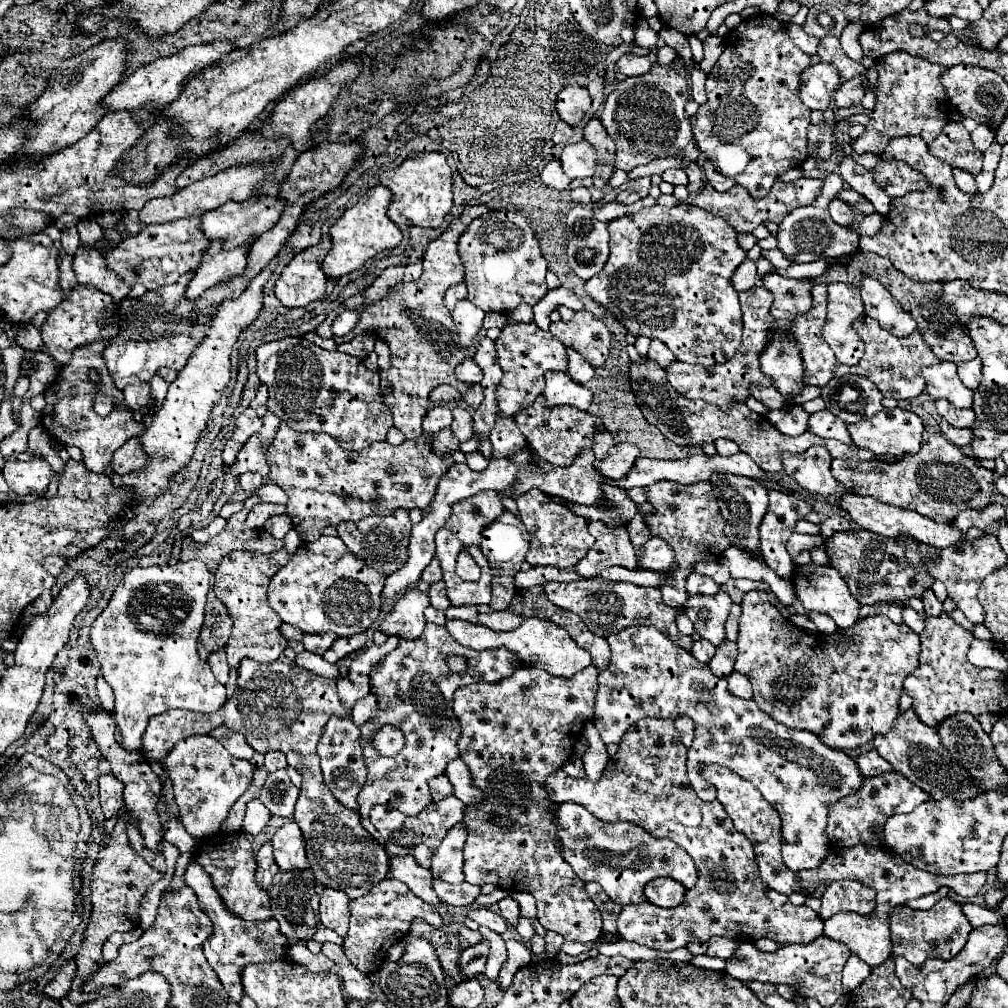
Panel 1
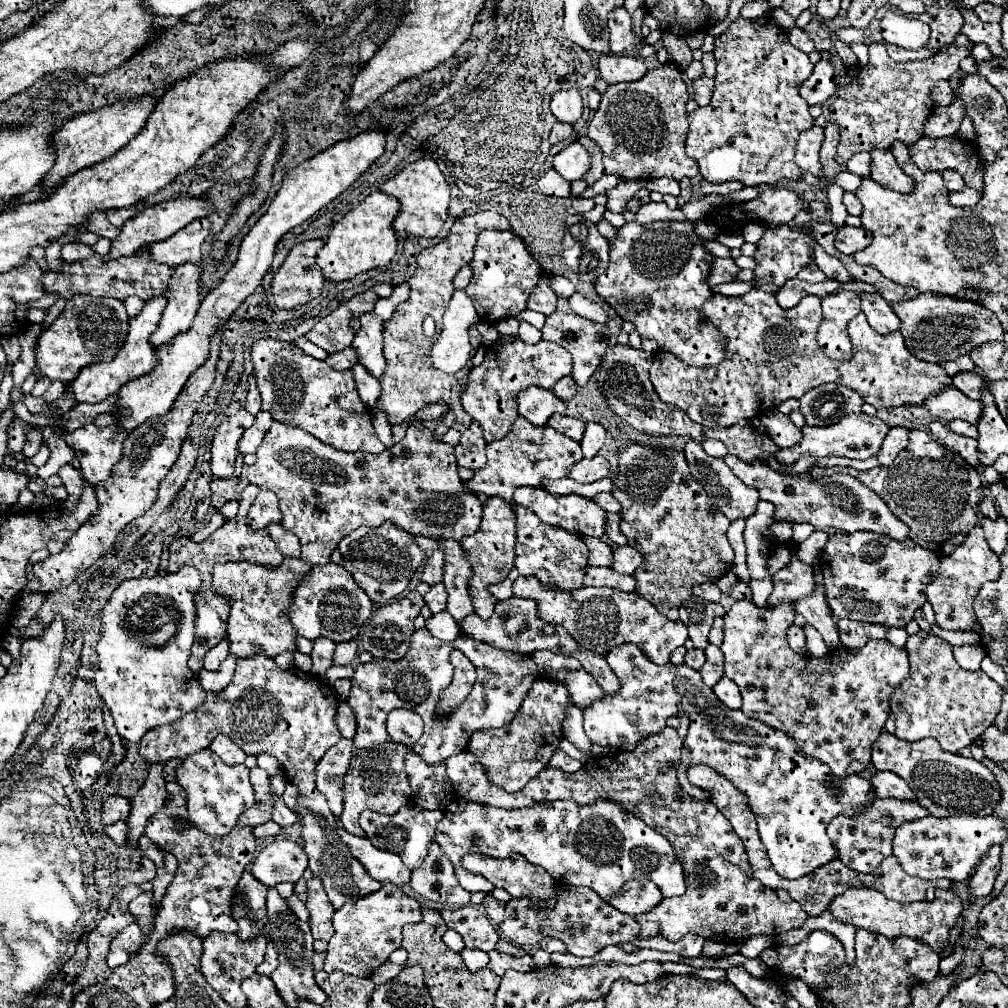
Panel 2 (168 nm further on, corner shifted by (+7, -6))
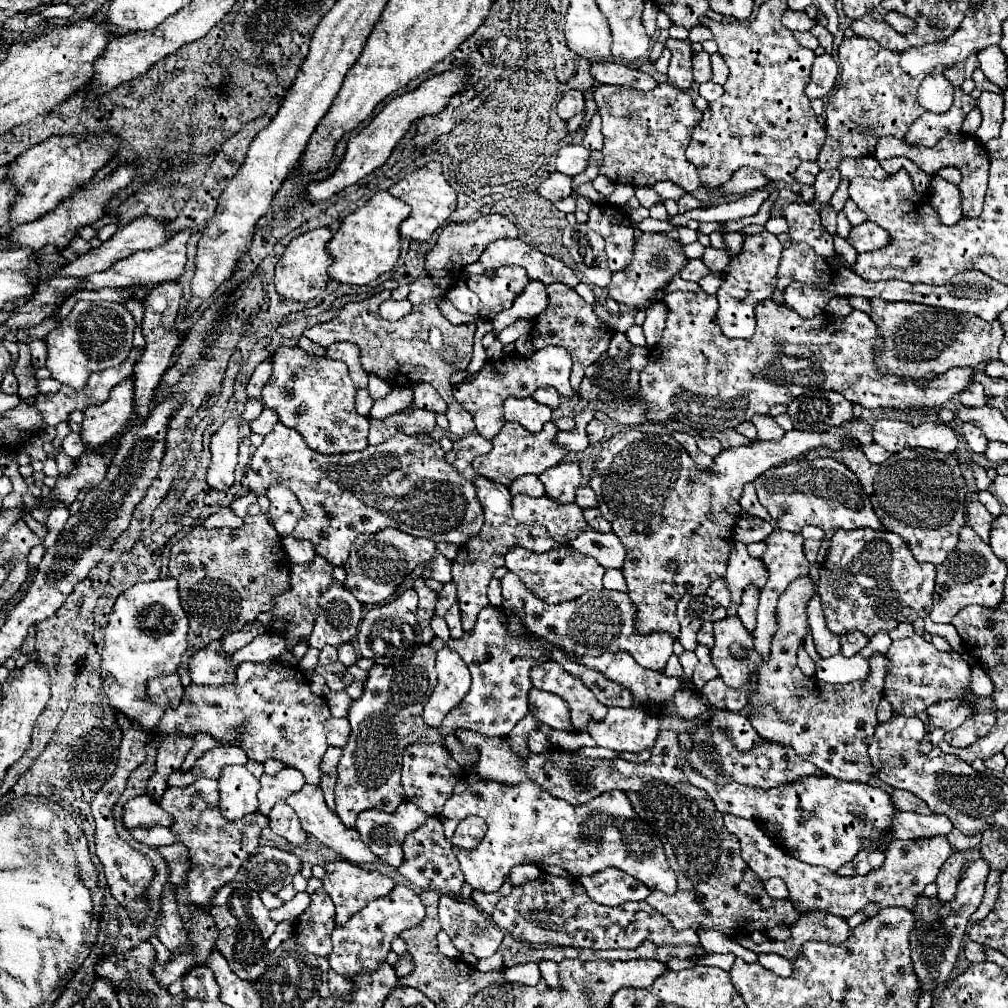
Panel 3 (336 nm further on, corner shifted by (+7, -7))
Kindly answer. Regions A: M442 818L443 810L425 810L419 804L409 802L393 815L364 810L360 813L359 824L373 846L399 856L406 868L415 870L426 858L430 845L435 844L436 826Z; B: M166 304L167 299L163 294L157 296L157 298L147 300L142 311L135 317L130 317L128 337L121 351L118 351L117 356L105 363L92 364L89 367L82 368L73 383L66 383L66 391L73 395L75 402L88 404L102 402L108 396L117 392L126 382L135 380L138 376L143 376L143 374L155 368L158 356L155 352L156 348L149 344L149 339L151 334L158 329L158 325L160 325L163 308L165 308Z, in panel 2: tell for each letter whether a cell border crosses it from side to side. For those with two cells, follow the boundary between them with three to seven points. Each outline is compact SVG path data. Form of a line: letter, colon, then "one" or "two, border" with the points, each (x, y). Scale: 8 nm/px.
A: one
B: one

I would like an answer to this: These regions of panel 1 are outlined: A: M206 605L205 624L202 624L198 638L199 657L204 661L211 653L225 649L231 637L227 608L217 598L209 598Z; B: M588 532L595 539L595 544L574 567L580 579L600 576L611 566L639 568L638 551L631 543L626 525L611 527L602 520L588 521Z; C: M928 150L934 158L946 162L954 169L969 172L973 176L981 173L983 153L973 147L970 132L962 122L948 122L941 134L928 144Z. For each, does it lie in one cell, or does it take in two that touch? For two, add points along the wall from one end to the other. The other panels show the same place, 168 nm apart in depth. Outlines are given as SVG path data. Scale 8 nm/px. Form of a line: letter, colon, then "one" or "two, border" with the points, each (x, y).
A: one
B: one
C: one

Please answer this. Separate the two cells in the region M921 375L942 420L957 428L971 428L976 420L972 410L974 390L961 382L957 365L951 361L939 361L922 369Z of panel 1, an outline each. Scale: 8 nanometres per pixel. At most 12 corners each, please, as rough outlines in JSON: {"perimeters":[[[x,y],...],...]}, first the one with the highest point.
{"perimeters":[[[939,361],[922,369],[932,400],[972,407],[974,390],[959,379],[957,365]],[[944,399],[935,401],[942,420],[951,426],[971,428],[972,407],[957,408]]]}

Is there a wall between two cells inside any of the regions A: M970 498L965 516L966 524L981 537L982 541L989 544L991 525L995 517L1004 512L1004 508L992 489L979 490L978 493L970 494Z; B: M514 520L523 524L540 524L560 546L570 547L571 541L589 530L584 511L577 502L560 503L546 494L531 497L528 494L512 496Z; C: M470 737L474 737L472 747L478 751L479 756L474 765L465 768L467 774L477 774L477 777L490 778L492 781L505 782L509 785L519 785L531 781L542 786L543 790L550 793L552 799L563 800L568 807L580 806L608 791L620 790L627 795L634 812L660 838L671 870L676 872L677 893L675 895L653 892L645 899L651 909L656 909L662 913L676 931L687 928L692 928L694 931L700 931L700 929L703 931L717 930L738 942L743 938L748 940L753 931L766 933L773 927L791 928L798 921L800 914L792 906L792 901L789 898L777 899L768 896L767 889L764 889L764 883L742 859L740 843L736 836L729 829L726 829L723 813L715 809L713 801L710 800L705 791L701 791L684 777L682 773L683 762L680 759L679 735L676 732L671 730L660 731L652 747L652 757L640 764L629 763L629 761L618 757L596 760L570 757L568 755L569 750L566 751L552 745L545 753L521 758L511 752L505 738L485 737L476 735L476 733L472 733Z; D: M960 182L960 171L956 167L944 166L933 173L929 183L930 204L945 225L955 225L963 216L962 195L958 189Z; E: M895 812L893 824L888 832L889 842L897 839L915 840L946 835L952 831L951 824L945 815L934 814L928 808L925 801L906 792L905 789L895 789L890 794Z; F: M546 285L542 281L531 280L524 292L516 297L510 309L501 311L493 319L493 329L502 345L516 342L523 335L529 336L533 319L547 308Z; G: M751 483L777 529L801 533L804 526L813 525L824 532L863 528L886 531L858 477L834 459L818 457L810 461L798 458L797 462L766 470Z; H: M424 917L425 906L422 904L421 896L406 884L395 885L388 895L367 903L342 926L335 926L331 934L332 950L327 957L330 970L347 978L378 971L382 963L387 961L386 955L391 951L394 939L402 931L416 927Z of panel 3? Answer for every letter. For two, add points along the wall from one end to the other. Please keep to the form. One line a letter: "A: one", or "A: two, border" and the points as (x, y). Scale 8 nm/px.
A: two, border (977, 493), (979, 502), (994, 518)
B: one
C: one
D: two, border (934, 172), (946, 179), (957, 186)
E: two, border (895, 810), (915, 811), (921, 814), (931, 813)
F: two, border (532, 320), (524, 317), (516, 318), (497, 333)
G: one
H: one

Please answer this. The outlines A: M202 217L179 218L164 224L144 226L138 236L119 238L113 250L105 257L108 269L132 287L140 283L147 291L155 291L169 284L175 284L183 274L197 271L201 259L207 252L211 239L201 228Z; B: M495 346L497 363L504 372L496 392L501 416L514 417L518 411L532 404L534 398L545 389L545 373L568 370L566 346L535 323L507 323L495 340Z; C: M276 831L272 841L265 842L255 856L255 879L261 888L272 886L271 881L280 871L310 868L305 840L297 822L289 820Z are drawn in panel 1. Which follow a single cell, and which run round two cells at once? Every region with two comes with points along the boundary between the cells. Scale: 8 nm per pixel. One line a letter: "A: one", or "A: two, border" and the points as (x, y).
A: one
B: one
C: two, border (272, 841), (272, 855), (274, 862), (280, 870)

